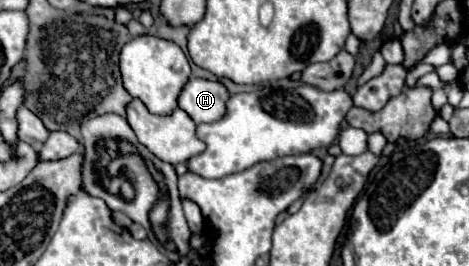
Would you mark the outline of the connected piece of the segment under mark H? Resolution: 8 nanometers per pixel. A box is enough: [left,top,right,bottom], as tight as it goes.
[179,78,229,124]

